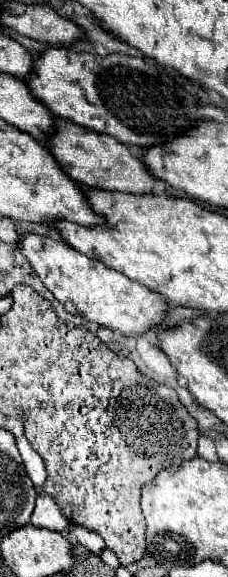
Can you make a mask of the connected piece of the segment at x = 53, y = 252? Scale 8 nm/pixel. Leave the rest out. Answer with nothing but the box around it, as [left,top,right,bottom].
[20,234,170,336]

